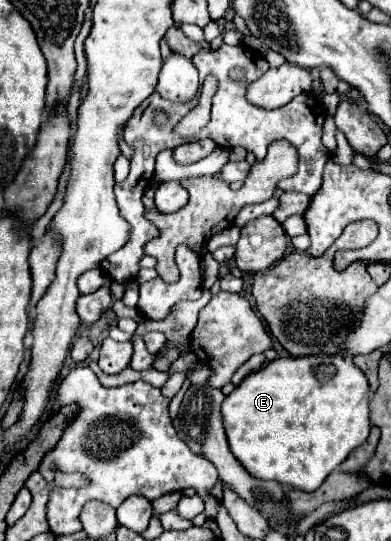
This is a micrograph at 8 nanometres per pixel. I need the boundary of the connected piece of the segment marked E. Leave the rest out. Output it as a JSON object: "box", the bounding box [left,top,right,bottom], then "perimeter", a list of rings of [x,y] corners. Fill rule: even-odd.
{"box":[221,355,369,491],"perimeter":[[[339,355],[279,357],[247,375],[235,391],[225,397],[221,413],[225,435],[235,459],[257,479],[273,479],[285,487],[315,491],[347,455],[369,435],[369,383],[359,367]]]}

